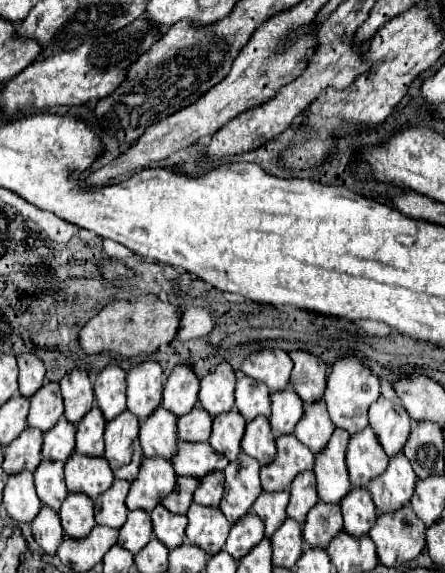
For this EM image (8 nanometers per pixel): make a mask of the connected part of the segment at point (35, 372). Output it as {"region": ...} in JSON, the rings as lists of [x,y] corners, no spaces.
{"region":[[[24,353],[18,355],[18,367],[20,367],[20,375],[18,375],[18,385],[20,385],[20,393],[30,397],[34,395],[34,391],[38,391],[44,383],[44,373],[46,367],[44,363],[40,363],[40,359],[32,353]]]}

